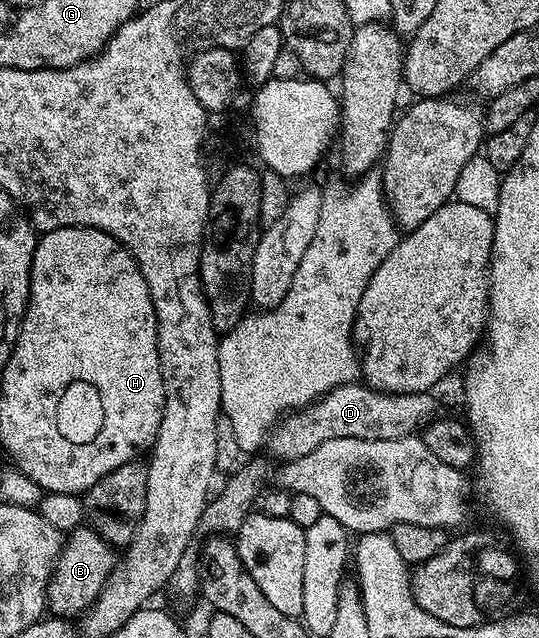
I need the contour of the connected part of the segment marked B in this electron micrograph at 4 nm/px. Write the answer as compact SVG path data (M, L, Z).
M81 524L65 537L64 546L48 581L47 609L57 618L75 619L83 615L102 592L106 580L118 565L117 551L91 525Z

